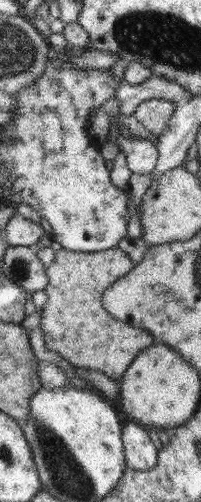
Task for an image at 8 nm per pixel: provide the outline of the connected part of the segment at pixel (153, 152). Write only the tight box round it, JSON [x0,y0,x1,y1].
[114,134,158,175]

